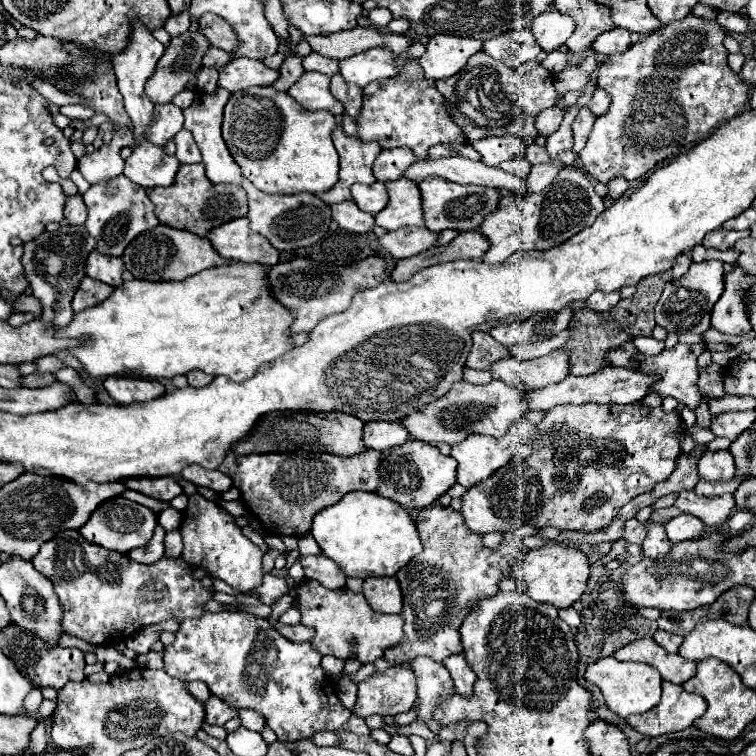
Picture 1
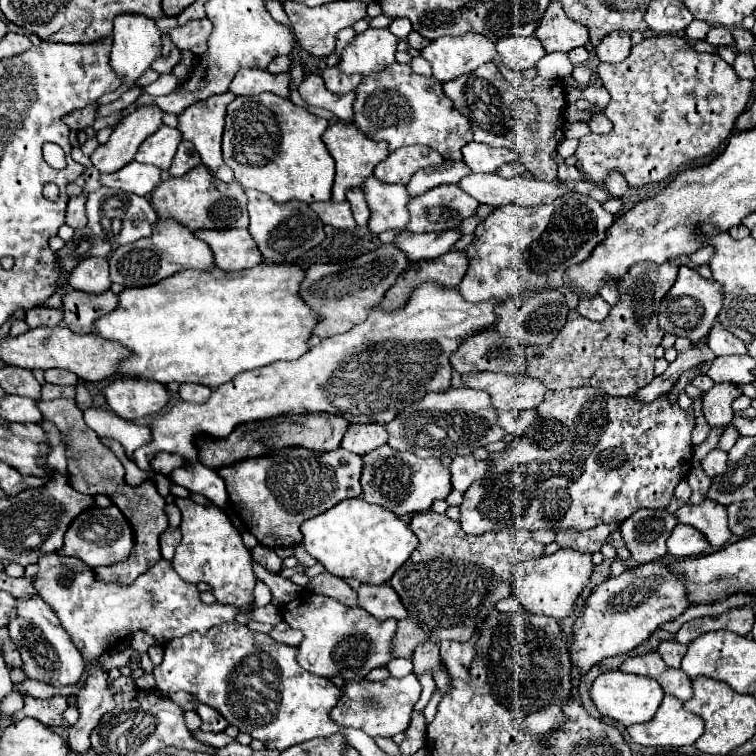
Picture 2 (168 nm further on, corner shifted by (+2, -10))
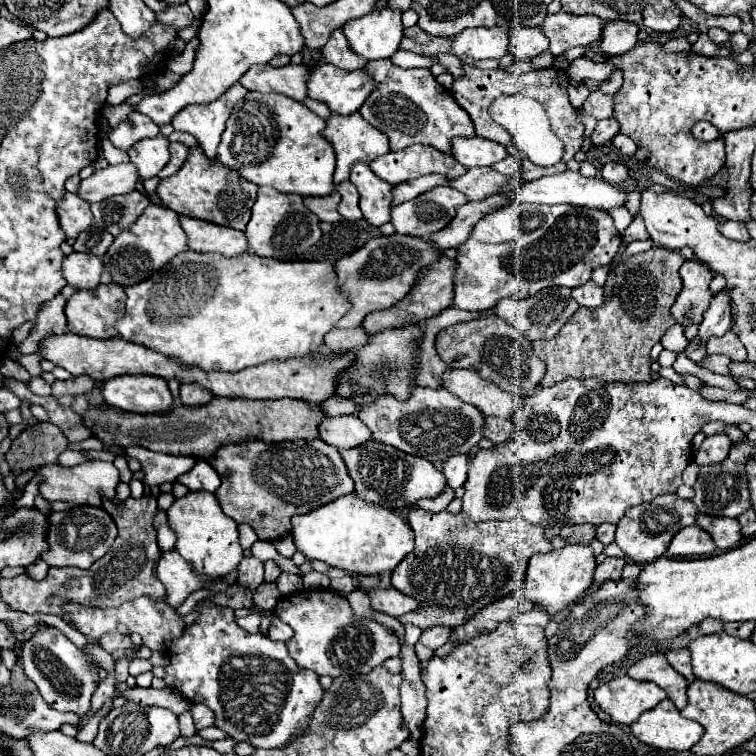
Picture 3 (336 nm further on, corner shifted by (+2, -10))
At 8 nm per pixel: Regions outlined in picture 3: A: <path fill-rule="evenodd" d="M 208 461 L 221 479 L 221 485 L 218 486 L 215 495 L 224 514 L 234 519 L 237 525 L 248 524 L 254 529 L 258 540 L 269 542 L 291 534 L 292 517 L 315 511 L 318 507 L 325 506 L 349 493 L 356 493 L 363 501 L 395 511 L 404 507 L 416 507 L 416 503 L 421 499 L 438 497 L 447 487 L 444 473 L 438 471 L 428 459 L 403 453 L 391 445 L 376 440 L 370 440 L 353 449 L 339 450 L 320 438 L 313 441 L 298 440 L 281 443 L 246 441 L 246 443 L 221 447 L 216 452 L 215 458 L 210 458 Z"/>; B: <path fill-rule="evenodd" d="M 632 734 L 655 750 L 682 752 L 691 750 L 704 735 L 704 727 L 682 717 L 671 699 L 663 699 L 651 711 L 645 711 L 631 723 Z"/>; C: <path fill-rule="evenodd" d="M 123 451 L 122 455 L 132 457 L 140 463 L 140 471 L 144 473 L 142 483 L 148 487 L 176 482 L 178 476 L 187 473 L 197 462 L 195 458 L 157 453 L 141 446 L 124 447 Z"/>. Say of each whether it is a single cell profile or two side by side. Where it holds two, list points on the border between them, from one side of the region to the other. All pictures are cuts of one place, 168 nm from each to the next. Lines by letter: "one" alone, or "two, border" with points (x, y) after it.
A: two, border (339, 450), (339, 455), (345, 463), (349, 476), (353, 480), (354, 492)
B: one
C: one

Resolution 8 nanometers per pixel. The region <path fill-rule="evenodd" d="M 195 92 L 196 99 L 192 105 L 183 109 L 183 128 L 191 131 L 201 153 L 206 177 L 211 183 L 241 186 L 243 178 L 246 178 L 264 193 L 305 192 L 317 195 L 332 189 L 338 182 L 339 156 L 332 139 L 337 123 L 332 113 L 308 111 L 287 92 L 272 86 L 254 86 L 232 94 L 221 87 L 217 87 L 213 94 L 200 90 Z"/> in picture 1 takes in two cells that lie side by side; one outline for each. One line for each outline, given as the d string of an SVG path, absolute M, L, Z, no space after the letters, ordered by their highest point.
M254 86L244 91L238 91L230 95L229 100L226 102L226 106L223 109L223 123L222 123L222 137L226 143L226 148L230 151L235 163L239 165L242 170L243 178L251 181L253 185L260 191L270 194L296 194L300 192L313 193L324 193L332 189L338 182L339 178L339 156L333 143L332 135L336 130L337 123L335 115L328 111L308 111L298 104L287 92L281 92L272 86Z
M217 87L213 94L206 94L203 91L196 90L196 96L190 107L183 109L183 128L191 131L198 150L202 157L202 165L205 169L206 177L215 185L230 184L242 185L242 170L230 155L230 151L226 148L226 143L222 137L223 109L229 100L231 93L225 89Z

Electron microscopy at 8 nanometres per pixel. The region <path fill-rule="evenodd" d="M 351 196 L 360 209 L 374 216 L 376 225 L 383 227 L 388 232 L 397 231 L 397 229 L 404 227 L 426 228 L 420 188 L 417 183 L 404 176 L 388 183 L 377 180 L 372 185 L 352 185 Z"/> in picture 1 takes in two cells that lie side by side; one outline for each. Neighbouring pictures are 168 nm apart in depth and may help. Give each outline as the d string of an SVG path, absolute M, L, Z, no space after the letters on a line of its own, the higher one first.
M404 176L385 184L389 195L388 206L374 215L376 225L388 232L404 227L426 228L418 184Z
M378 180L372 185L352 185L351 196L360 209L371 213L372 216L388 206L389 195L386 184Z

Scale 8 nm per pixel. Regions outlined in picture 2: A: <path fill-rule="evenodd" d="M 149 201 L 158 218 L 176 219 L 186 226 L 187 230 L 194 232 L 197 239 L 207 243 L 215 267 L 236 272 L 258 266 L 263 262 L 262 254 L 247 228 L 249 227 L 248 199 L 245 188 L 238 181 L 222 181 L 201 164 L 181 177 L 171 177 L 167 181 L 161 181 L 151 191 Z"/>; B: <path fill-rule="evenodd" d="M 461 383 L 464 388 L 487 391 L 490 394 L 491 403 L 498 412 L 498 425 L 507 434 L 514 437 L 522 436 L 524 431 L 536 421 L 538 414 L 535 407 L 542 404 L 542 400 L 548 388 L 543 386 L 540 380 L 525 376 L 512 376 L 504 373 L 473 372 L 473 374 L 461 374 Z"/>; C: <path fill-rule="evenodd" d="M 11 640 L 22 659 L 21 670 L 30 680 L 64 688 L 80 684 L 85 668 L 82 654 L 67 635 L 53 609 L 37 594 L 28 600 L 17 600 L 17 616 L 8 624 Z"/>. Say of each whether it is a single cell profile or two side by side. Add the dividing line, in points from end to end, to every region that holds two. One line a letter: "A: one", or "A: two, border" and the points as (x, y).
A: two, border (246, 228), (205, 228), (194, 232)
B: two, border (534, 409), (500, 410), (498, 412)
C: one

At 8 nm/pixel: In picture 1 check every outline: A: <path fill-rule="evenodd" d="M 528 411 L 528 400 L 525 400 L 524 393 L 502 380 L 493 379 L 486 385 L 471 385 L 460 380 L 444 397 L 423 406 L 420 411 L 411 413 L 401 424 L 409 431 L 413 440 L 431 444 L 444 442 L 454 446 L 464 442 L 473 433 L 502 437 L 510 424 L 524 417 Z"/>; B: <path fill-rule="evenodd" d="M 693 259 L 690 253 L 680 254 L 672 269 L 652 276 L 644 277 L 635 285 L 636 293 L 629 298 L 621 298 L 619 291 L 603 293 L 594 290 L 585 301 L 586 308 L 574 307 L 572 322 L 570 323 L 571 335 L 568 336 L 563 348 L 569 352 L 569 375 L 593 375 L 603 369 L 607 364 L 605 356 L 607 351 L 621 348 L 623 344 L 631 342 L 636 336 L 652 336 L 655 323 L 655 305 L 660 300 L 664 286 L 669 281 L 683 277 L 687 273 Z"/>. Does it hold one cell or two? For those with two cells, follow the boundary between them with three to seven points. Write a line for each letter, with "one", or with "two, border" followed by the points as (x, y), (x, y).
A: one
B: two, border (621, 298), (606, 311), (586, 308)

